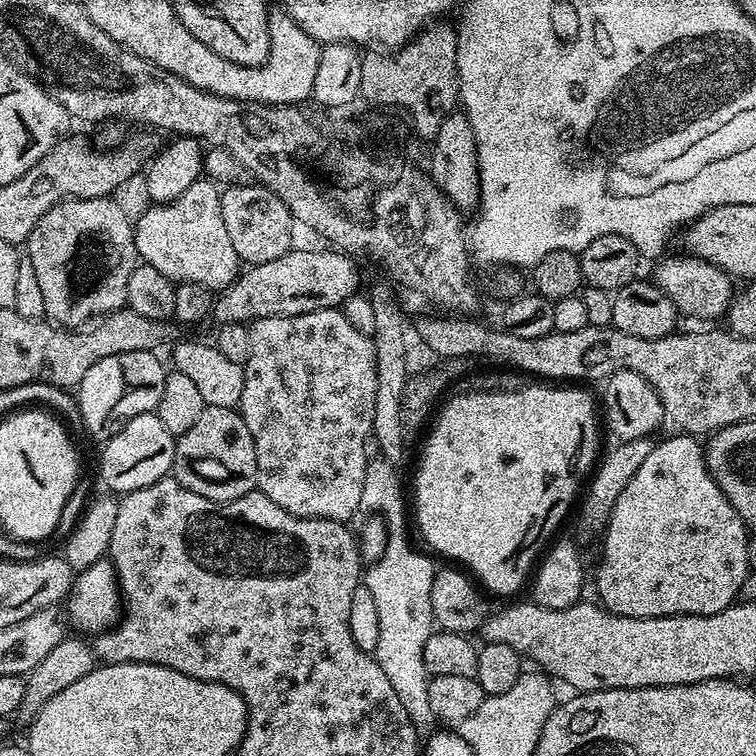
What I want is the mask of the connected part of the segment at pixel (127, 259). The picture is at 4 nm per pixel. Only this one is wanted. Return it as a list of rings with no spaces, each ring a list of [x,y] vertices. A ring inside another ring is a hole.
[[[107,196],[62,200],[42,214],[42,222],[34,226],[26,242],[26,259],[34,266],[38,287],[42,290],[44,316],[59,327],[80,330],[89,322],[125,307],[126,282],[130,282],[130,274],[138,263],[136,233],[130,216],[128,220],[127,214],[114,201]]]

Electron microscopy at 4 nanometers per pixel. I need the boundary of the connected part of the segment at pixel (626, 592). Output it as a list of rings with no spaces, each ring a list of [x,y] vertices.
[[[675,434],[669,440],[657,443],[650,450],[646,462],[638,466],[634,478],[626,482],[626,490],[618,494],[618,502],[614,502],[612,513],[608,519],[608,526],[602,533],[604,539],[604,557],[600,560],[600,569],[596,572],[596,592],[599,603],[607,608],[615,616],[633,616],[634,618],[646,618],[647,616],[709,616],[726,610],[740,595],[742,582],[750,571],[746,558],[746,546],[750,539],[750,533],[744,527],[742,518],[730,506],[726,494],[714,482],[710,470],[704,461],[704,448],[701,441],[691,434]]]

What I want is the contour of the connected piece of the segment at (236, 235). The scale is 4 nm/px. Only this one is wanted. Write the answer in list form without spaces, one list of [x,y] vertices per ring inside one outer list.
[[[245,182],[225,187],[220,193],[222,222],[226,222],[226,235],[234,245],[234,254],[245,265],[271,262],[294,248],[292,228],[294,221],[286,202],[259,182]]]

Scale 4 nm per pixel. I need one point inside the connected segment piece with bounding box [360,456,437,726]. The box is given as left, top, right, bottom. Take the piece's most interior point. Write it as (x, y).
(399, 582)

